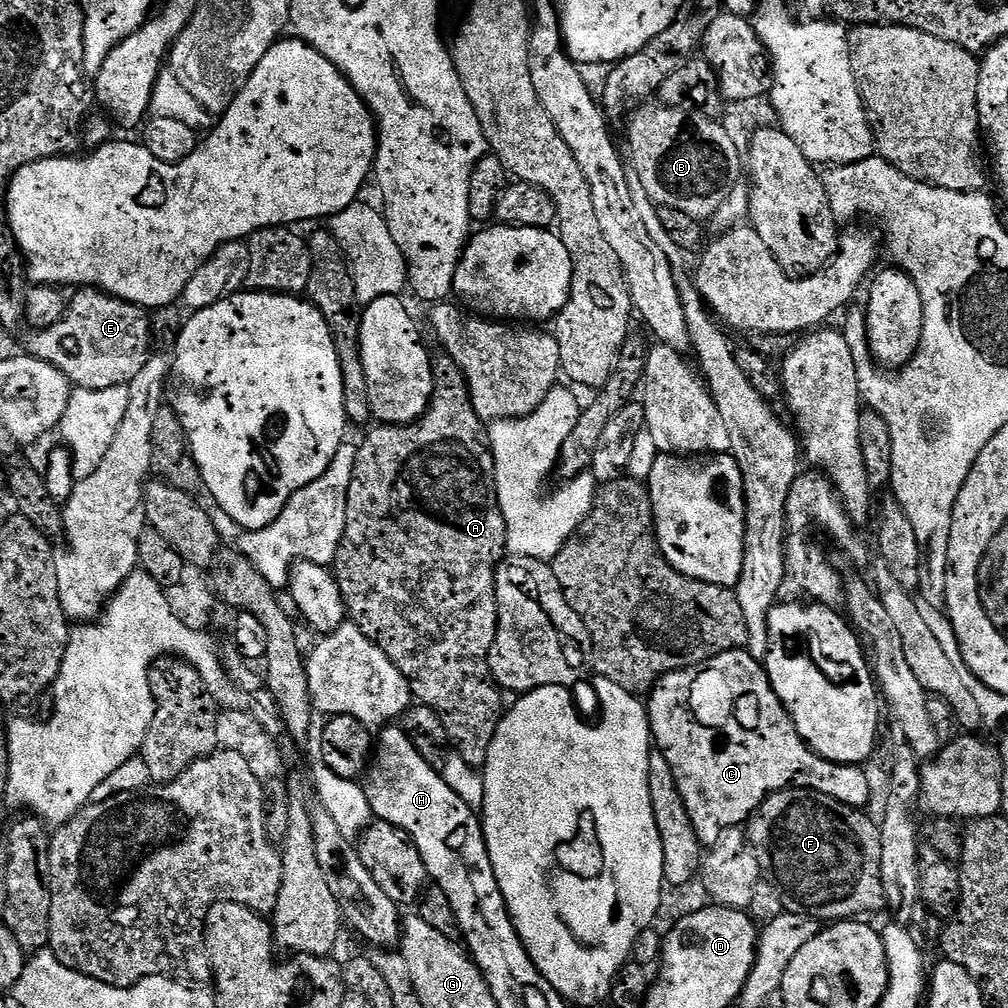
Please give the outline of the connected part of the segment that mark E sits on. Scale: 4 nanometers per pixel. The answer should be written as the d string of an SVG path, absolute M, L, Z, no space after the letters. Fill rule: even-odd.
M84 286L75 292L77 294L71 297L68 313L59 322L32 334L26 348L27 355L36 356L62 370L62 374L66 374L77 389L98 391L131 385L131 380L148 364L148 335L152 332L152 324L148 321L149 309L119 300L117 296L109 296L95 286Z

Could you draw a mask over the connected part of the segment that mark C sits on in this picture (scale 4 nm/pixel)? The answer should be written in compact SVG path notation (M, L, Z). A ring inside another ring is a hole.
M748 650L719 652L704 664L666 674L647 697L646 707L650 735L655 747L663 752L672 768L680 797L684 799L690 822L701 845L712 846L721 832L743 825L767 796L781 792L796 781L799 787L833 796L838 802L861 809L872 796L872 788L868 785L868 776L863 767L832 764L829 768L804 743L804 739L796 733L784 703L774 694L763 663L755 660Z

